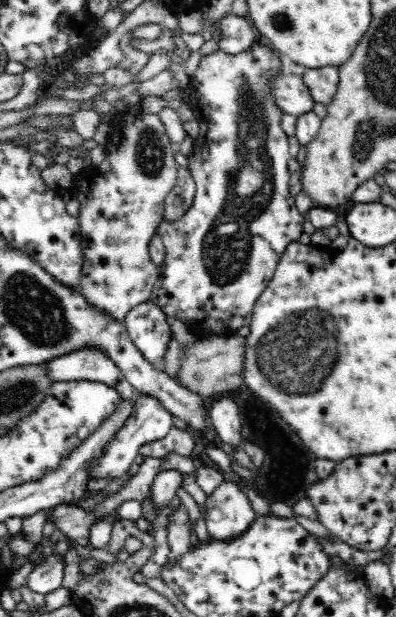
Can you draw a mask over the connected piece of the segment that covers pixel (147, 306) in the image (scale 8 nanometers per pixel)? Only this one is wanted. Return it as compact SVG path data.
M152 300L136 305L123 317L132 344L155 369L163 369L166 351L173 341L168 315Z

